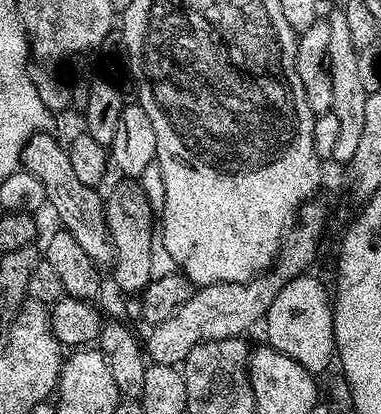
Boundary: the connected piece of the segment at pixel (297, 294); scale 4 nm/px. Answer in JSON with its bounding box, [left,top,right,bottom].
[264,274,335,374]

